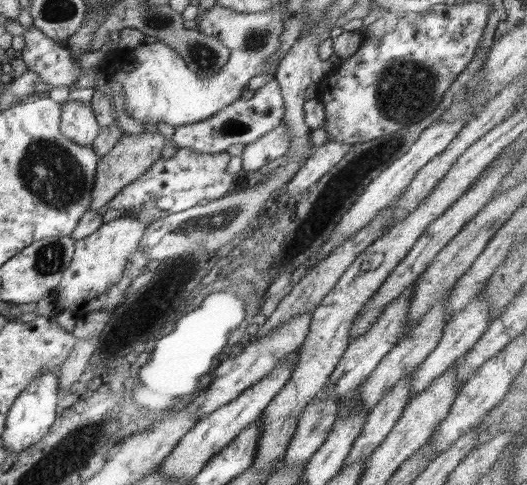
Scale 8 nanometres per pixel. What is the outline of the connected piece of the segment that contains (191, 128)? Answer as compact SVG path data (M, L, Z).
M274 78L255 90L253 97L249 100L240 97L229 107L199 123L177 126L173 133L172 143L176 144L177 149L187 148L202 154L226 152L229 145L243 143L246 146L267 135L284 121L284 115L284 99L278 81Z

